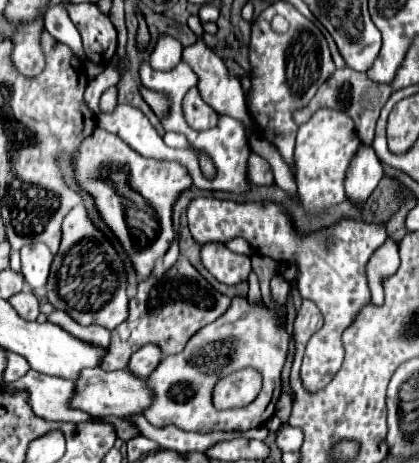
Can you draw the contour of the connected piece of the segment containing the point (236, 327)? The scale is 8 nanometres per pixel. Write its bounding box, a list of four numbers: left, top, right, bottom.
[144,298,288,434]

